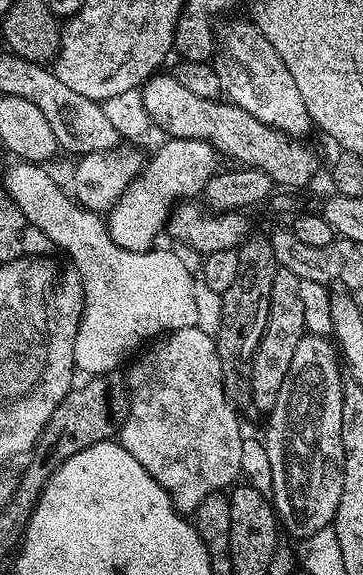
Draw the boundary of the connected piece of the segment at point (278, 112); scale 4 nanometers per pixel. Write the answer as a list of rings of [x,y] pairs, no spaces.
[[[238,22],[235,26],[225,27],[223,36],[226,41],[215,70],[220,82],[230,94],[228,97],[232,105],[251,112],[256,119],[263,119],[285,133],[304,137],[304,133],[311,126],[311,120],[313,121],[312,113],[290,70],[286,68],[285,62],[278,56],[277,50],[265,34],[252,29],[248,24]]]

